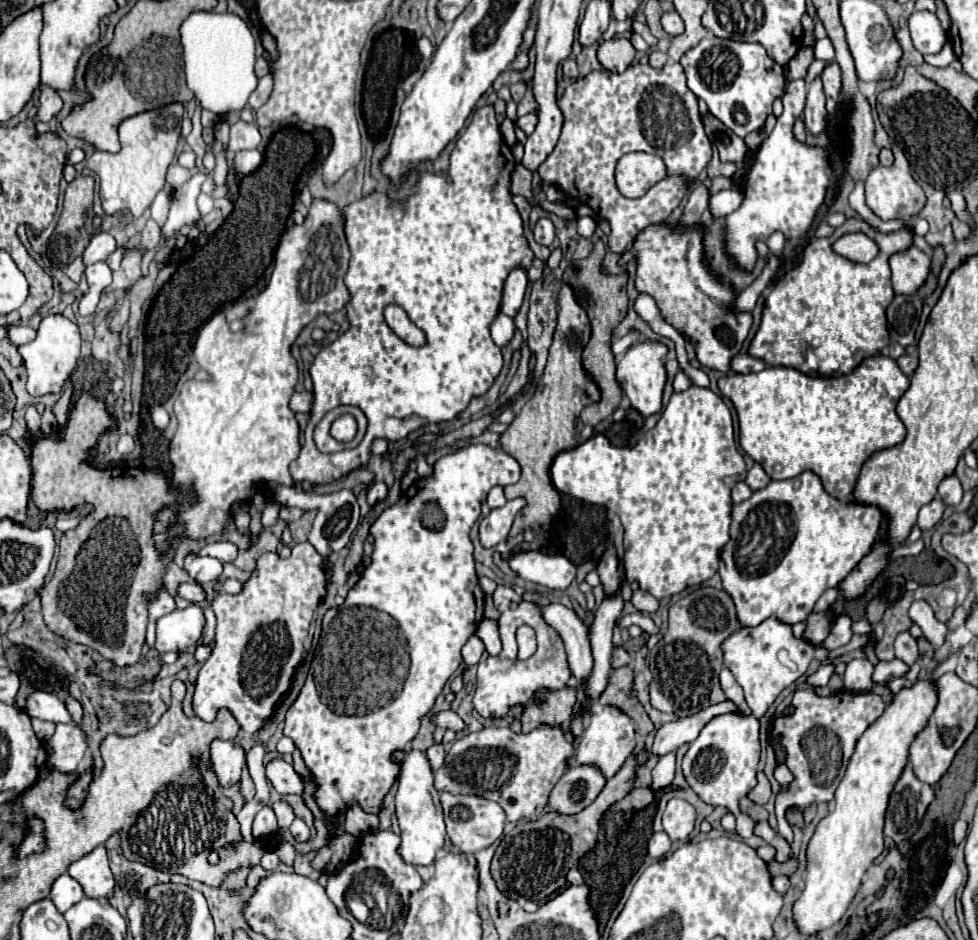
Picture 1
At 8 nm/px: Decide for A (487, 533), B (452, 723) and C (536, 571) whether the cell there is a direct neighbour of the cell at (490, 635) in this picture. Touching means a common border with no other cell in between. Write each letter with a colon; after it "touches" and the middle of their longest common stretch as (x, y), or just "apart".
A: apart
B: apart
C: apart

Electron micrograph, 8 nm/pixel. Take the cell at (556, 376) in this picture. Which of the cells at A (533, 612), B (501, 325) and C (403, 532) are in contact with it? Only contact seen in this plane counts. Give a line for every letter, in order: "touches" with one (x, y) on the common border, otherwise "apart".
A: apart
B: apart
C: touches (517, 462)

